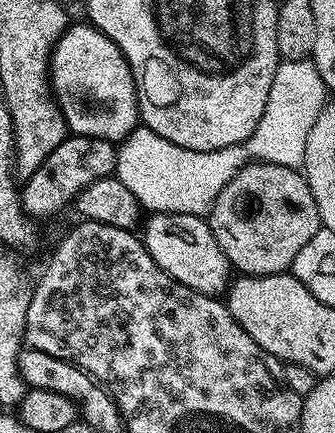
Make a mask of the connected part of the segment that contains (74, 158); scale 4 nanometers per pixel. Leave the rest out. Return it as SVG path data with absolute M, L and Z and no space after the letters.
M66 136L65 141L59 143L59 147L55 147L55 151L43 159L43 163L39 163L37 170L24 178L20 186L21 202L31 217L49 217L68 205L70 208L92 181L114 176L116 167L117 145L114 142L98 137Z

